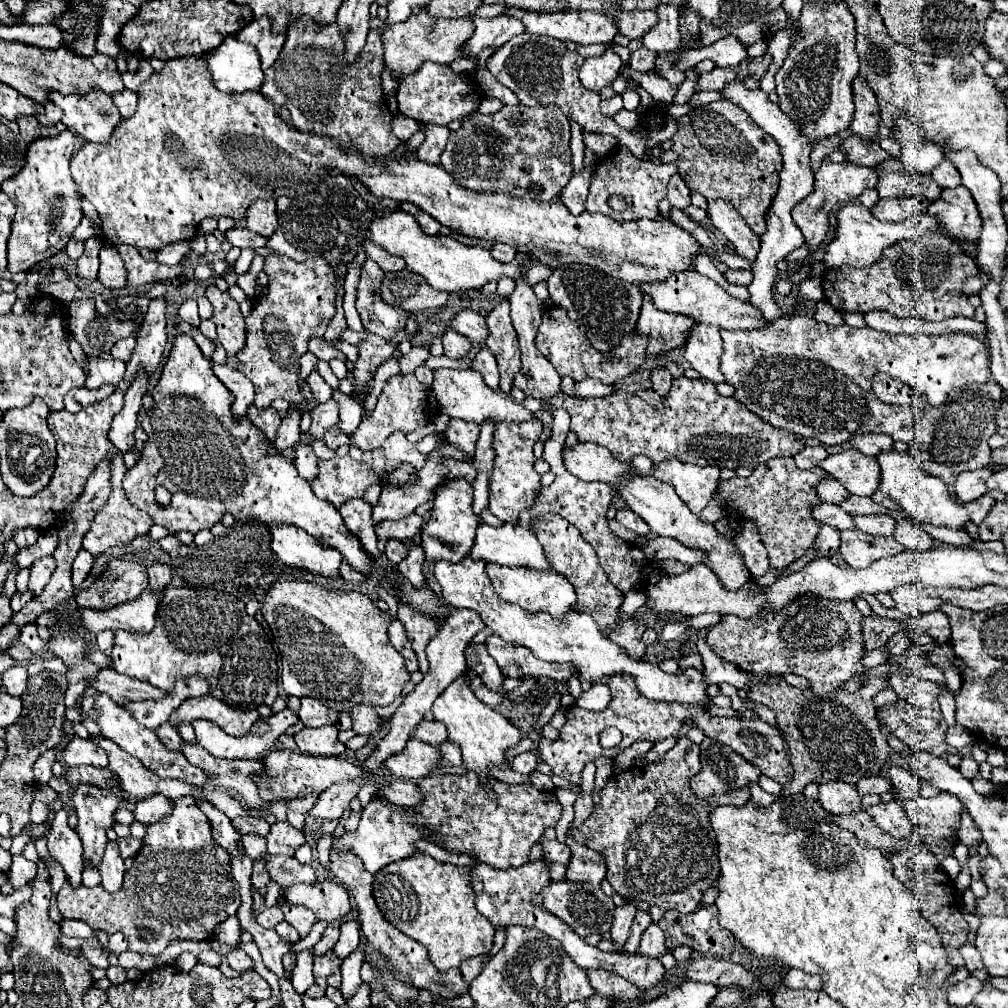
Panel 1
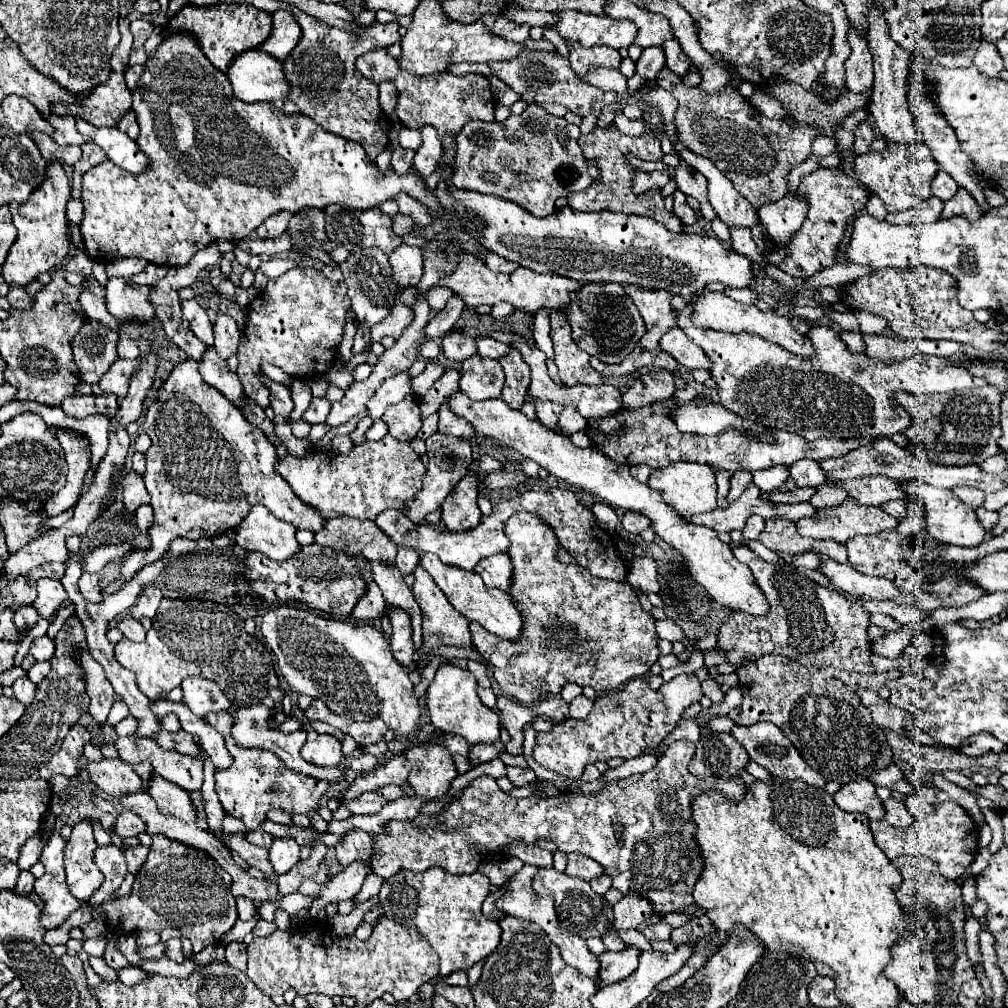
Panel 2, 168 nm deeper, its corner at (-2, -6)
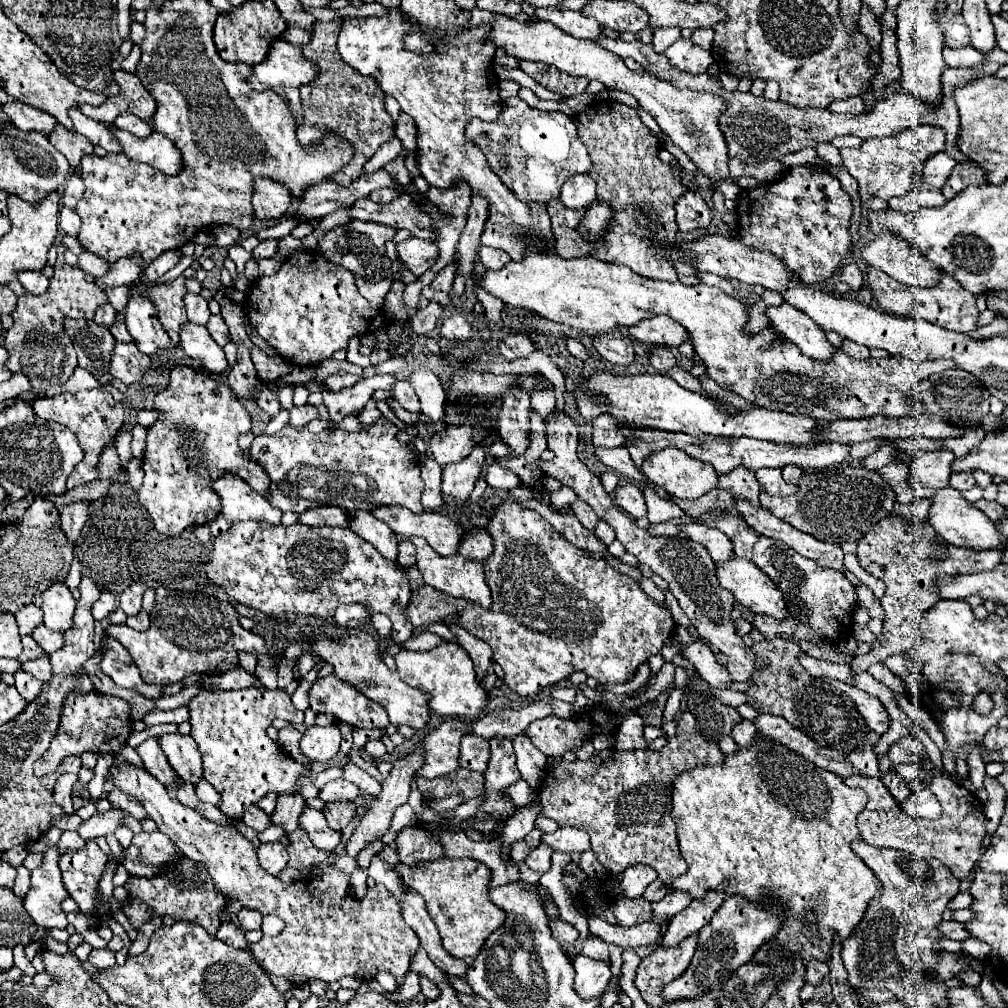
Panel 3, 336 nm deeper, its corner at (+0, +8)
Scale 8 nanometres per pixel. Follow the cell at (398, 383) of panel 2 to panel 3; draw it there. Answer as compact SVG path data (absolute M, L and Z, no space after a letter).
M382 374L382 376L372 376L372 378L358 380L354 386L338 390L338 392L322 392L324 406L328 408L330 420L340 422L348 414L360 412L364 408L364 404L372 398L374 390L378 390L378 388L390 390L390 386L394 382L396 382L396 378L392 374Z

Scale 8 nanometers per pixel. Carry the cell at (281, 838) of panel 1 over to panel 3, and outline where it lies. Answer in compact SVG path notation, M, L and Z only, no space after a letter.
M268 842L268 844L260 844L258 846L258 862L260 866L272 874L278 876L286 864L288 864L288 852L286 846L282 842Z

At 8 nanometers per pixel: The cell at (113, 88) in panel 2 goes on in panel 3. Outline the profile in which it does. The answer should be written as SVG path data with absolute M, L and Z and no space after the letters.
M118 70L114 72L114 80L120 84L120 94L110 96L102 106L80 106L80 110L90 118L108 124L112 124L116 116L124 112L130 112L140 120L144 120L146 124L152 124L152 116L156 112L156 100L142 86L140 78L136 74Z

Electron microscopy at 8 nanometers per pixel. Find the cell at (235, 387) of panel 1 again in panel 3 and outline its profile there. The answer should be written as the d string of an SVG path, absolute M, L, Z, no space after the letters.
M184 322L180 326L180 348L210 374L222 374L228 370L224 350L212 340L212 336L208 336L204 326Z

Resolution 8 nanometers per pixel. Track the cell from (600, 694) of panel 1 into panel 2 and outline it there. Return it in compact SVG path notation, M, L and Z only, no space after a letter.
M580 694L578 698L574 698L574 700L570 702L570 716L572 716L572 718L584 718L584 716L590 714L592 706L594 706L594 700L590 700L590 698L586 698L584 694Z

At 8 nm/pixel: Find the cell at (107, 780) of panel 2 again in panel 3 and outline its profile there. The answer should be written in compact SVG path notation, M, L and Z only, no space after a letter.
M124 762L120 766L110 766L110 782L136 796L148 810L148 816L156 822L158 830L166 834L190 860L204 864L210 872L214 888L226 900L238 900L248 910L258 910L260 914L278 914L286 922L286 928L278 936L262 936L258 944L250 944L248 950L264 970L274 976L282 976L294 984L304 984L308 980L334 982L342 976L354 976L360 980L372 980L378 972L388 970L398 980L408 974L408 964L412 952L420 946L418 936L404 924L400 908L388 896L382 884L368 888L362 900L350 894L350 874L324 868L322 878L300 880L286 884L280 878L268 876L258 860L256 848L234 828L204 820L190 808L168 796L166 788L144 768L134 768Z

